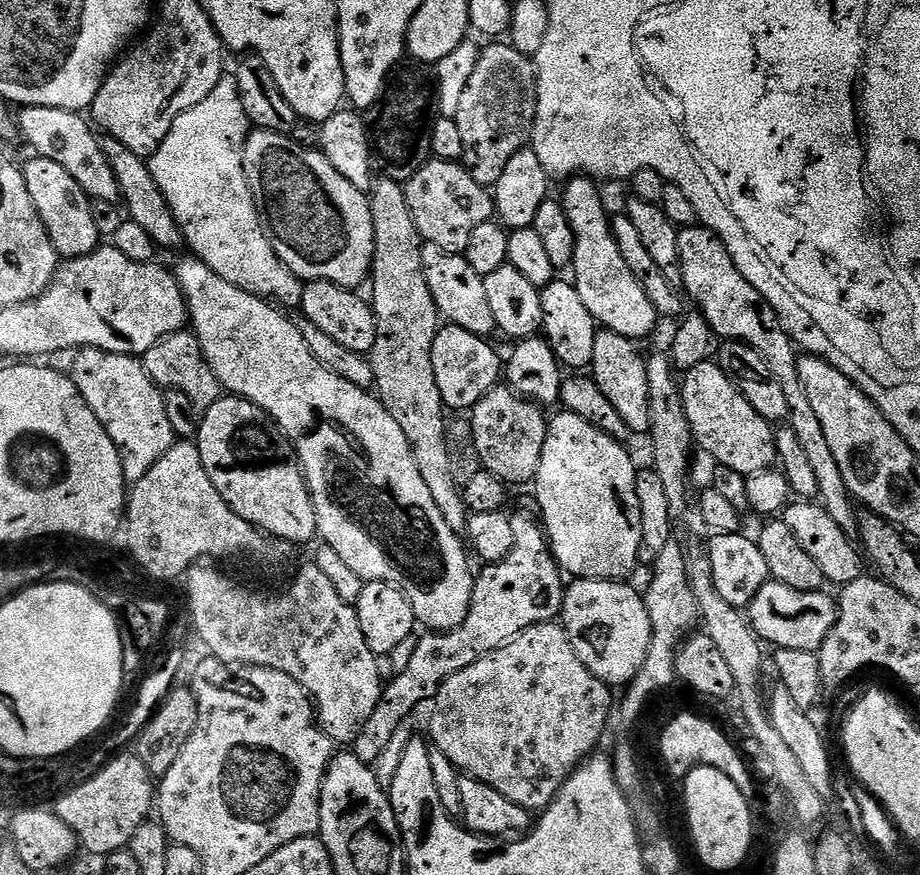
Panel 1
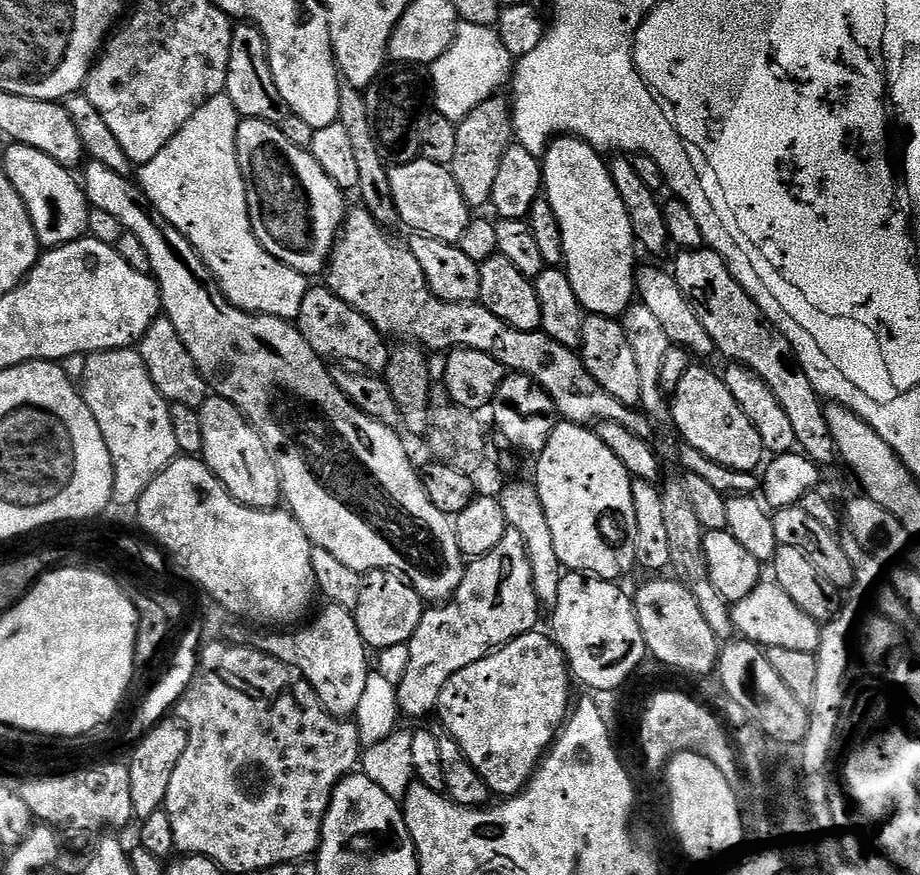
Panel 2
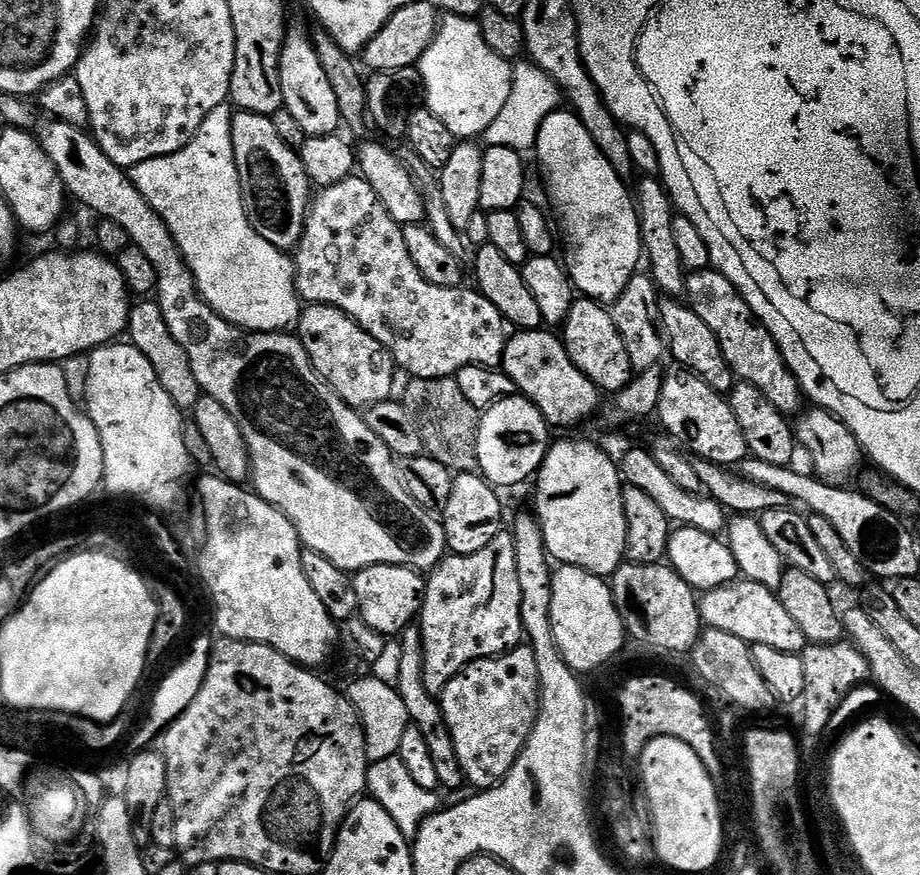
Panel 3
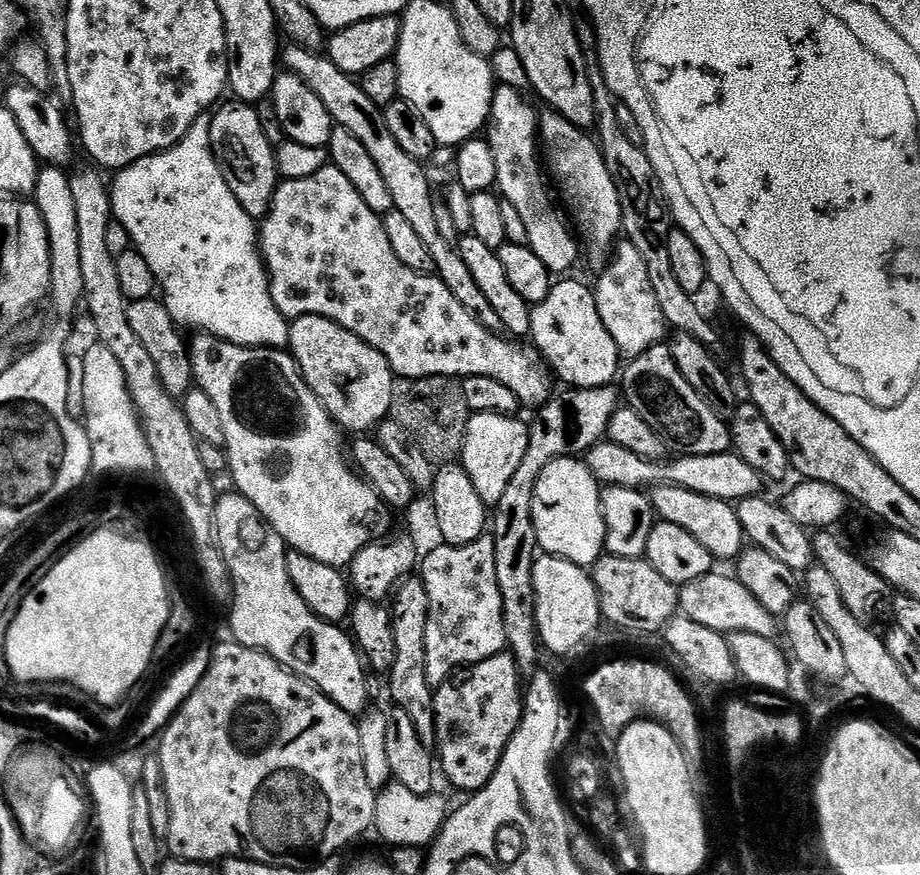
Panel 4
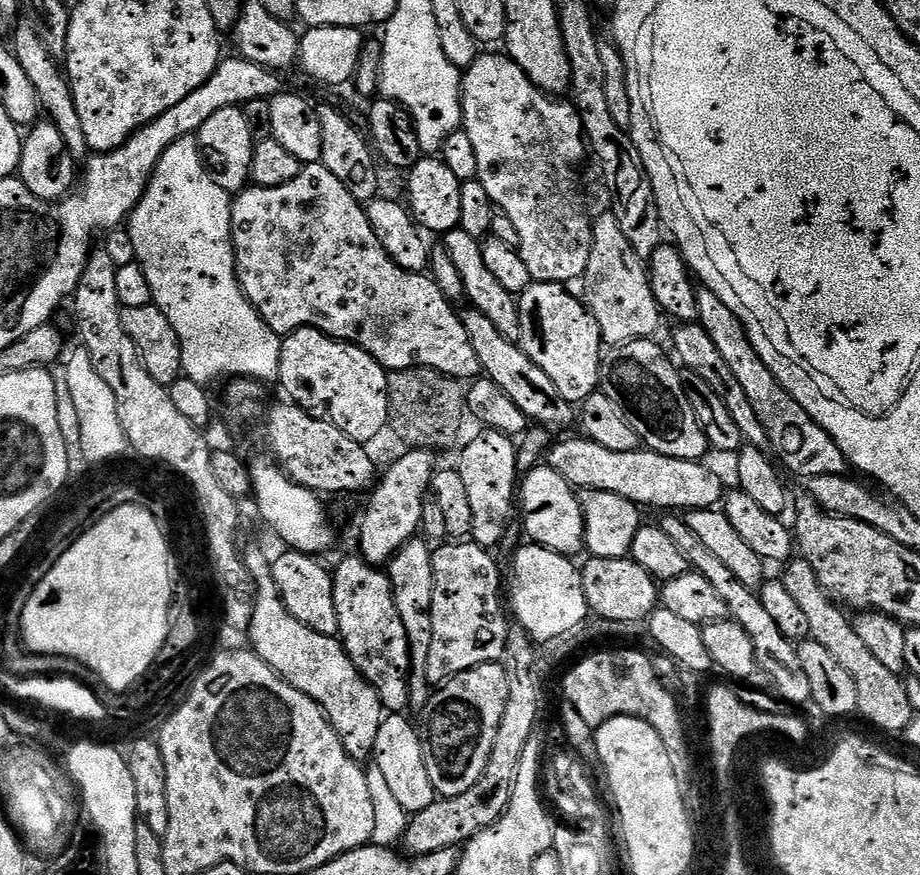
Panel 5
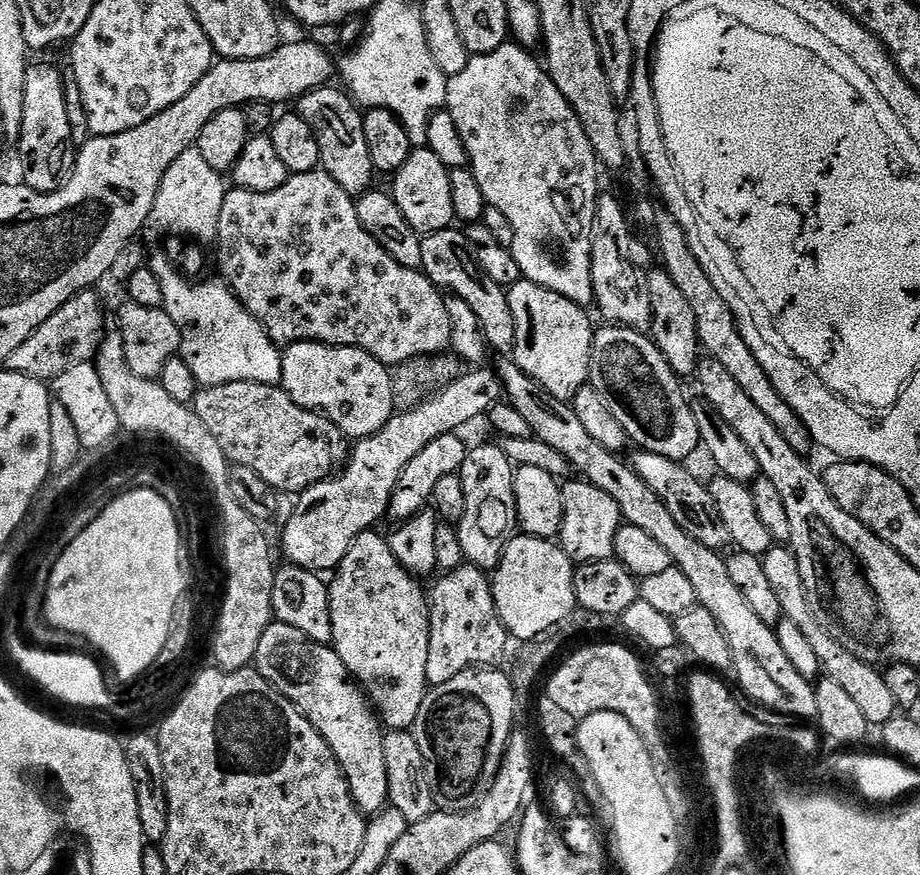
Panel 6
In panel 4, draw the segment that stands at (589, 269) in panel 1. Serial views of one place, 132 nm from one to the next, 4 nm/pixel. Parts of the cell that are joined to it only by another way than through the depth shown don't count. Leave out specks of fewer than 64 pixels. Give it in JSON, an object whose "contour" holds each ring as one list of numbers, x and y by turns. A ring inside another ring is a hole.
{"contour":[[551,110,539,113,538,140,542,145,543,155,546,157,547,171,554,184,554,179,556,179,556,184,564,195,563,207,583,247,587,251,589,248,596,256,602,255,604,251,607,253,617,243,624,219,618,186,614,186,614,178,606,166,599,143,585,129,575,128,573,124,566,122,564,116]]}

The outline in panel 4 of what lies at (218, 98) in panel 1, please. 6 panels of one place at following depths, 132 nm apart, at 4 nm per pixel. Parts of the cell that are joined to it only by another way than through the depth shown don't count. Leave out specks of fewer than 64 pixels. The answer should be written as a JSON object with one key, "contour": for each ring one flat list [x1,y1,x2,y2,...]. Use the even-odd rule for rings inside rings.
{"contour":[[205,114,196,119,194,126,173,148,168,148,164,152,156,152,152,156,142,158,134,162,129,168,119,169,116,176,110,180,110,195,112,197,112,214,115,223,126,226,130,234,135,251,146,258,146,263,150,265,150,270,154,270,154,278,158,285,159,291,164,291,162,302,167,306,168,313,174,318,174,322,181,329,196,328,197,333,217,336,220,340,228,340,232,344,240,344,244,348,278,348,281,350,288,348,288,330,289,321,274,306,274,298,270,294,268,285,268,269,264,267,264,257,260,254,260,245,258,243,258,224,234,198,230,186,226,186,222,170,218,166,215,154,212,153,212,143,210,142,210,126,212,125,211,115]]}

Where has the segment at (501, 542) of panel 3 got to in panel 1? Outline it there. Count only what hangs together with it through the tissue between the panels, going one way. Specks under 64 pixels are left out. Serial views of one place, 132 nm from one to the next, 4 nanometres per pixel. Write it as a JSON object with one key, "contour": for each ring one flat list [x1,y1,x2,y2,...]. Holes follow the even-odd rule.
{"contour":[[524,512,512,516,514,550,497,564,484,564,481,572,479,569,472,585,470,610,463,622,449,632,429,631,424,634,428,636,421,635,406,670,396,672,393,680,383,685,374,714,366,718,362,730,350,745,351,752,364,764,375,765,390,738,394,738,394,730,402,726,406,714,410,714,418,702,435,700,436,692,446,678,458,674,458,670,466,670,466,666,478,662,478,658,500,648,527,628,555,621,561,615,566,580,552,556,552,545,548,543,541,521,532,516]]}

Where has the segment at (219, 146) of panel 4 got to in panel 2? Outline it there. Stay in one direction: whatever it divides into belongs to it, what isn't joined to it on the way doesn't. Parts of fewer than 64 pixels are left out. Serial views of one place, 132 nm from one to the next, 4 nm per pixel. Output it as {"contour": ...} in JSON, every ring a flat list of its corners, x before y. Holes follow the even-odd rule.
{"contour":[[241,119,236,135,236,153,246,182,246,202,252,233,274,258,298,270,306,278,325,271,332,248,344,226,345,189,339,188,318,166,311,151,294,146,279,126,265,120]]}

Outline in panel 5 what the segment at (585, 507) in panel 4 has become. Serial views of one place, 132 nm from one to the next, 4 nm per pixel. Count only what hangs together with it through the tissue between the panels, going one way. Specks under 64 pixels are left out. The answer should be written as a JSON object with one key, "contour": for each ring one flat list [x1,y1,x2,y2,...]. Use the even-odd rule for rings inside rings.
{"contour":[[537,466,523,473,518,484,518,512,524,515,524,532,531,543,569,558,576,558,579,552,585,551,584,515,577,489,553,468]]}

